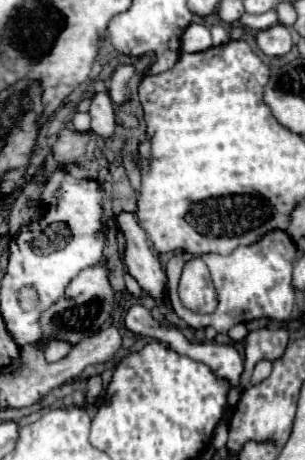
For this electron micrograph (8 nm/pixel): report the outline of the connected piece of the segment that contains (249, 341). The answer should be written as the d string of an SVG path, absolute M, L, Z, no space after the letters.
M257 329L251 331L245 339L245 367L239 379L239 391L243 391L249 385L251 371L257 361L267 359L275 361L283 357L285 347L289 343L289 331L287 329Z

